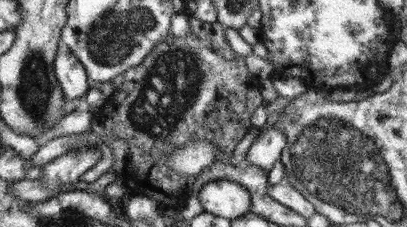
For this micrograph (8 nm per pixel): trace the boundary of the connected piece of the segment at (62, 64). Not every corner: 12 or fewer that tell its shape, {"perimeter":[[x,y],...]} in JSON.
{"perimeter":[[58,50],[53,71],[64,100],[84,96],[89,81],[76,56]]}

